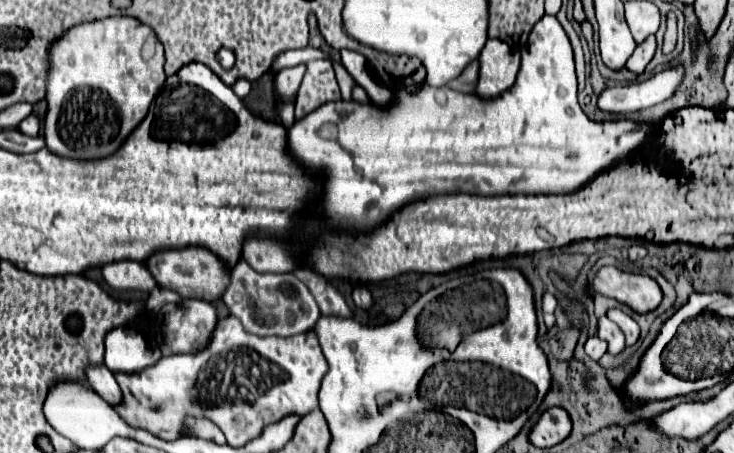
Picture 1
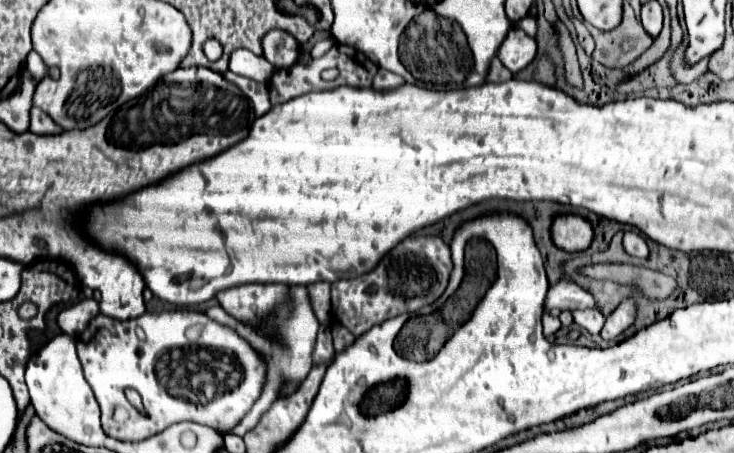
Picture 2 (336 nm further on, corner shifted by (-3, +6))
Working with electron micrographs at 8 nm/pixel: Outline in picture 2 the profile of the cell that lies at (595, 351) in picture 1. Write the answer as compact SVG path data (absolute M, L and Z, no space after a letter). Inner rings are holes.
M622 301L608 317L606 317L606 325L602 329L602 339L606 341L612 341L616 339L622 331L626 331L632 323L634 323L634 313L636 313L636 307L634 307L634 301Z

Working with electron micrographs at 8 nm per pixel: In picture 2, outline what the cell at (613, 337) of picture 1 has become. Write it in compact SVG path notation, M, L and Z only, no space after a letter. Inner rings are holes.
M584 309L584 311L572 311L572 313L574 313L574 323L594 335L600 333L600 329L606 321L606 317L596 309Z

